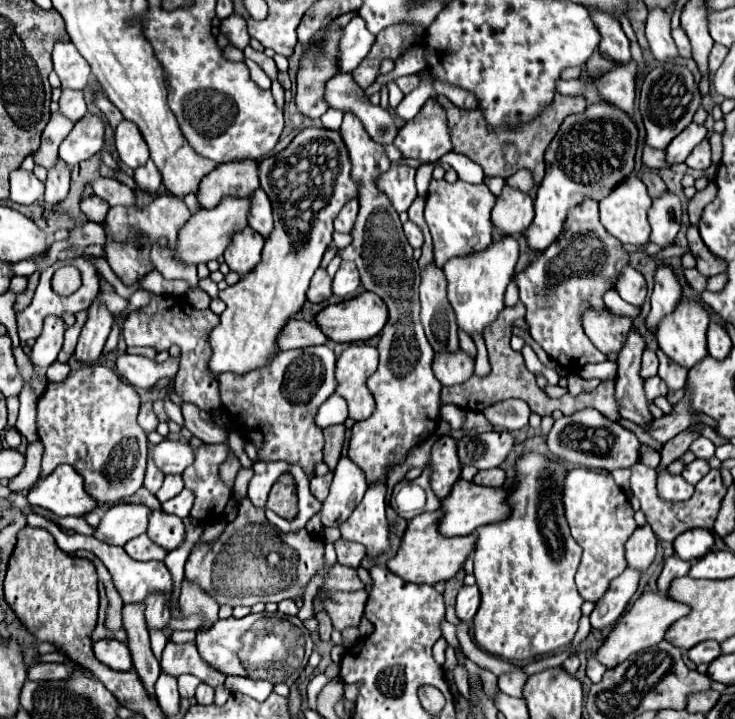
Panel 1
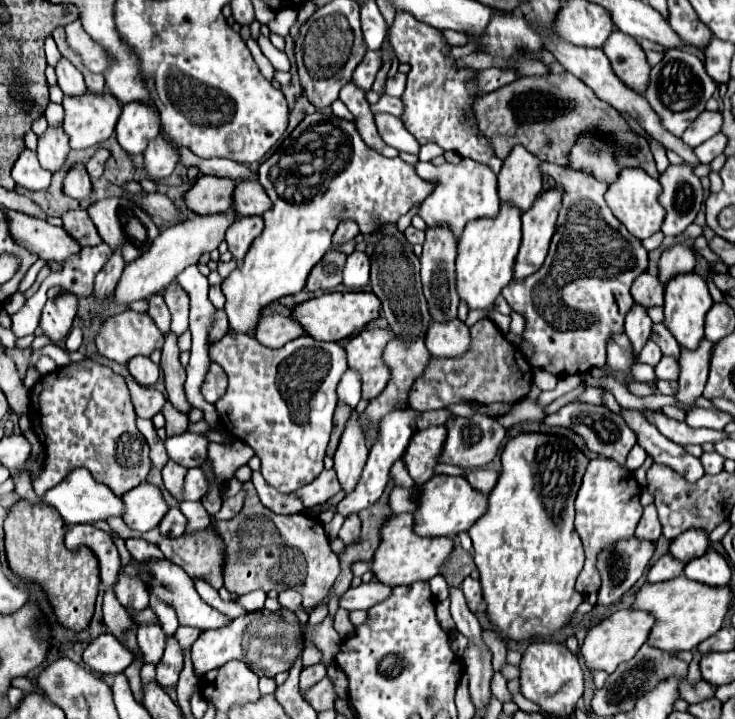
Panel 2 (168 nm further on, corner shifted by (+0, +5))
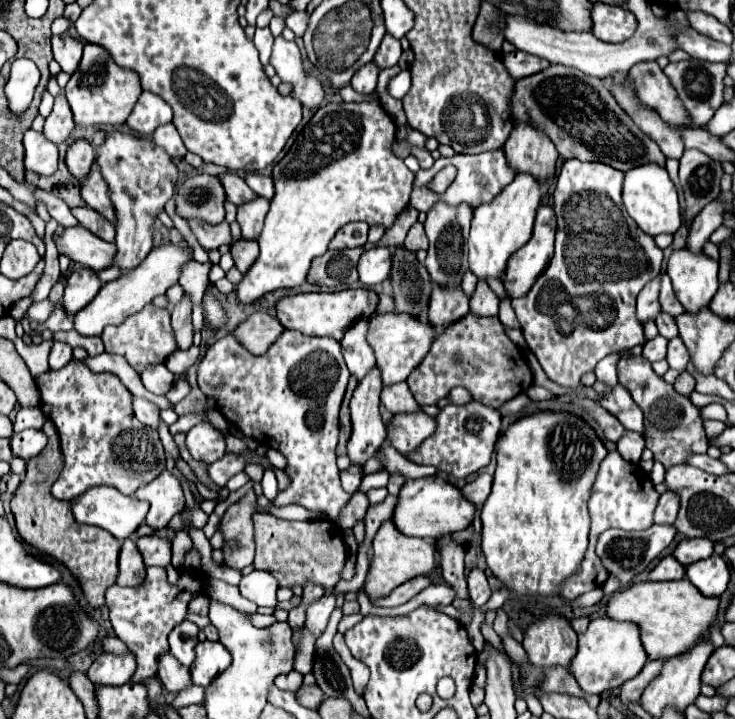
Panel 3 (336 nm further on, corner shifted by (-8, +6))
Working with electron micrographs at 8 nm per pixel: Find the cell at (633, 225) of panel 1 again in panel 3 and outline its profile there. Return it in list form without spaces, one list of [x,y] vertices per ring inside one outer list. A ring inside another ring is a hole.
[[[646,163],[646,165],[638,165],[632,167],[624,173],[624,207],[628,211],[628,215],[636,221],[636,225],[656,237],[660,233],[676,233],[678,227],[682,225],[682,217],[680,217],[680,207],[678,207],[678,193],[674,183],[670,181],[668,173],[664,167],[656,165],[656,163]]]

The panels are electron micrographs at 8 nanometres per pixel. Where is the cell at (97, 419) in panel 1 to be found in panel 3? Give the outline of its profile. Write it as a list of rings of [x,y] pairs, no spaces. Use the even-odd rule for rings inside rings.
[[[70,361],[58,371],[48,369],[46,373],[38,375],[36,385],[40,389],[40,409],[56,425],[64,453],[64,469],[58,481],[52,485],[52,495],[56,499],[74,499],[90,487],[100,485],[114,487],[122,495],[134,495],[140,485],[150,483],[164,471],[166,455],[158,431],[148,429],[146,425],[140,425],[140,421],[136,421],[132,413],[132,393],[114,373],[92,373],[86,363]]]

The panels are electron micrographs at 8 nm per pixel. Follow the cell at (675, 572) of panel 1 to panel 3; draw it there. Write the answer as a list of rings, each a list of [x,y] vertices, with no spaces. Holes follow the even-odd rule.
[[[668,555],[648,573],[648,579],[650,581],[678,581],[678,579],[684,579],[684,573],[686,569],[672,555]]]

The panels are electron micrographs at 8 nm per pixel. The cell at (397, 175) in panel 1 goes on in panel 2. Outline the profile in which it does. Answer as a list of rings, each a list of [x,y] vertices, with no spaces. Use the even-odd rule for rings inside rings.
[[[320,112],[306,116],[278,146],[278,150],[260,164],[258,180],[272,200],[272,210],[264,214],[264,232],[260,238],[250,246],[240,266],[222,282],[222,292],[226,296],[224,310],[228,314],[232,334],[254,334],[262,310],[268,304],[304,290],[310,270],[330,250],[332,234],[340,220],[354,218],[360,232],[368,234],[374,230],[376,222],[396,222],[412,208],[414,202],[422,202],[432,192],[432,184],[422,180],[412,164],[400,158],[384,158],[370,150],[358,136],[354,122],[324,116]]]

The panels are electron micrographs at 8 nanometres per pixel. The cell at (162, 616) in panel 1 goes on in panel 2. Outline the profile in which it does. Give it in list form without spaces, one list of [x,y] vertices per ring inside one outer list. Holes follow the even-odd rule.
[[[146,622],[144,626],[138,626],[138,646],[140,646],[146,662],[158,664],[158,660],[162,658],[166,640],[168,640],[168,636],[164,634],[164,630],[158,622]]]

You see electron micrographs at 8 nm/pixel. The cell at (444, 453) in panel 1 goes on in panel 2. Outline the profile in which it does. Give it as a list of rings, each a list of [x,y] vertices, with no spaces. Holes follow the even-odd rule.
[[[432,426],[426,430],[418,430],[408,444],[408,452],[404,452],[404,462],[418,486],[428,482],[436,472],[436,464],[440,462],[440,450],[444,448],[446,428]]]

